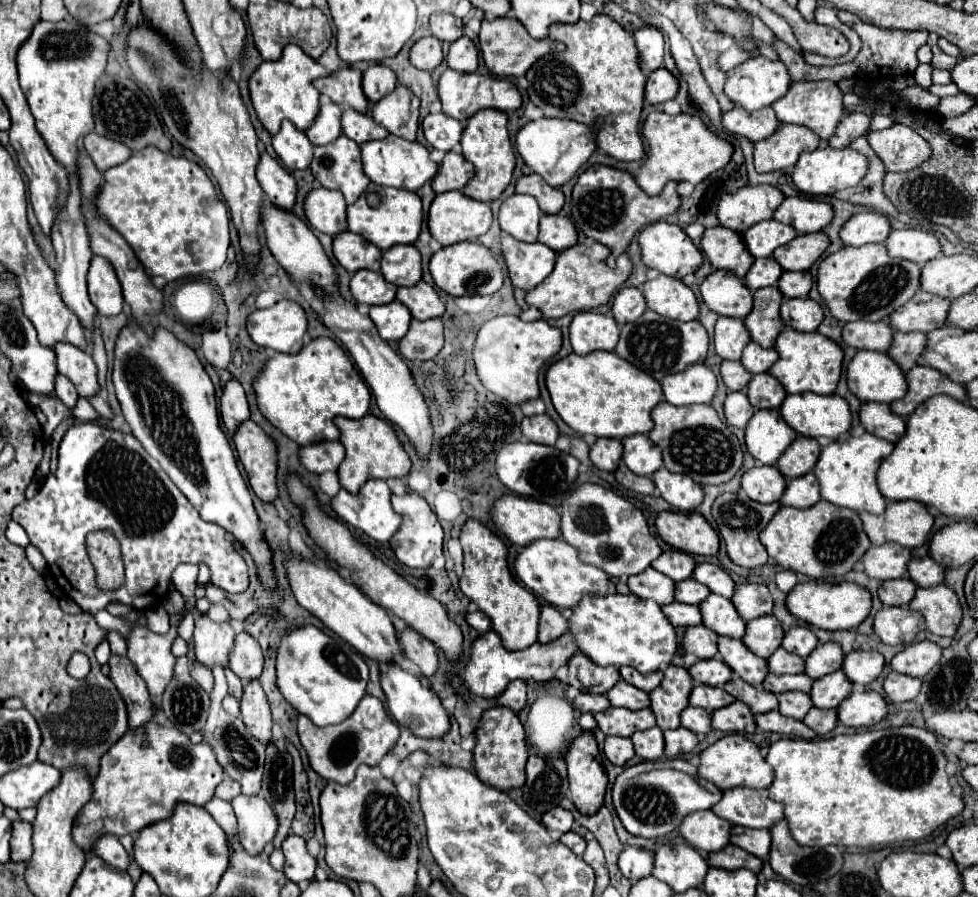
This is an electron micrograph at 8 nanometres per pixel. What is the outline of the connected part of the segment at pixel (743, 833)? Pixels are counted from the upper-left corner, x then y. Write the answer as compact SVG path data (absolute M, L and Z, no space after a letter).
M733 826L731 830L731 844L751 852L757 858L769 856L771 846L771 832L769 830L753 830L743 826Z

